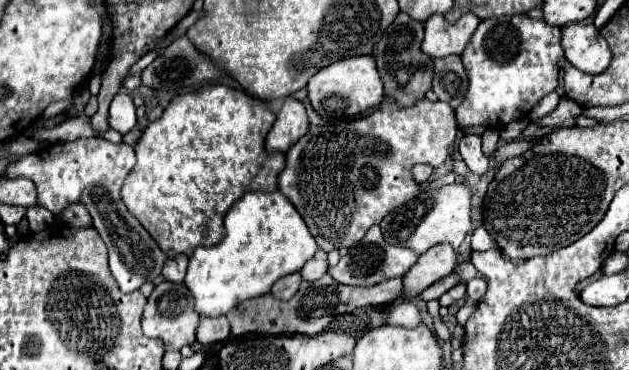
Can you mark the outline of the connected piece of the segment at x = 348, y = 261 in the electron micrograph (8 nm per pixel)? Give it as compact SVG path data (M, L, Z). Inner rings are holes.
M373 225L365 237L347 249L349 253L345 257L341 257L341 261L329 269L331 277L337 281L337 283L343 283L343 285L375 285L379 281L385 281L385 279L391 279L391 277L399 277L399 275L405 275L419 259L419 255L407 247L397 247L397 245L389 245L385 243L383 235L381 235L381 229L377 225Z

